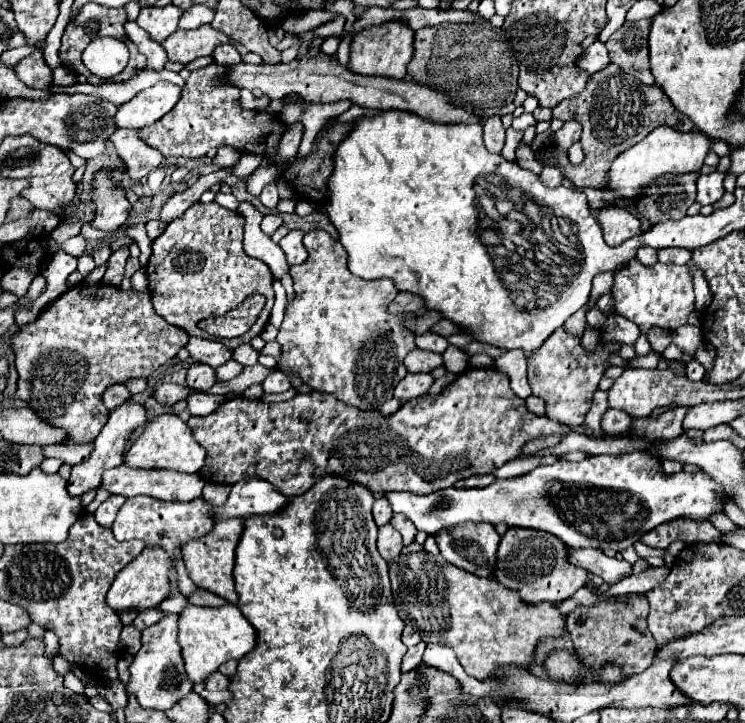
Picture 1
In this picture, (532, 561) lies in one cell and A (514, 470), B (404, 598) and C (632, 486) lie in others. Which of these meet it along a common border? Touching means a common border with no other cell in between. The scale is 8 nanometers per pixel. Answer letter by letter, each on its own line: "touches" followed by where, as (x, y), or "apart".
A: apart
B: touches (519, 595)
C: touches (540, 530)

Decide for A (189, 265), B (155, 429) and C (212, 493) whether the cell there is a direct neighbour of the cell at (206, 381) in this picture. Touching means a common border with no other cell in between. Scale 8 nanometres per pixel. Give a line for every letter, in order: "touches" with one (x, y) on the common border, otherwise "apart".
A: apart
B: apart
C: apart

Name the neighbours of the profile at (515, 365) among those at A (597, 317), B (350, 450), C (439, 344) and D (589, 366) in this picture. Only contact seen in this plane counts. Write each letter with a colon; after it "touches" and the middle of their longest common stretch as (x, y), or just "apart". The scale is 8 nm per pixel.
A: apart
B: touches (509, 384)
C: apart
D: touches (527, 377)

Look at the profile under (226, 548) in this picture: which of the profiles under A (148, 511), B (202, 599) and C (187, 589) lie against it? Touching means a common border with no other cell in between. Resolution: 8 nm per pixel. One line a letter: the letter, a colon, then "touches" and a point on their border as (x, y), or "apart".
A: touches (200, 536)
B: touches (213, 593)
C: touches (186, 568)

